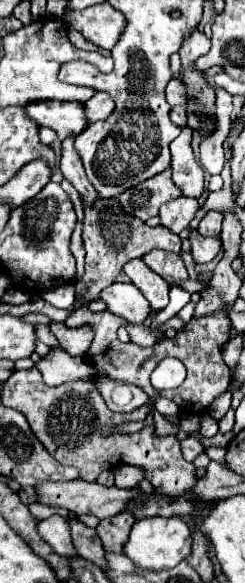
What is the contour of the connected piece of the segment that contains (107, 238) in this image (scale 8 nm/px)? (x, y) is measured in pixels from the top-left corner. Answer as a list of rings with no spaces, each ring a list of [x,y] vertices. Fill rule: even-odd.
[[[116,198],[110,200],[98,200],[94,206],[84,210],[84,248],[86,248],[86,268],[84,276],[74,284],[76,298],[82,304],[90,304],[92,300],[100,300],[100,292],[116,282],[116,276],[122,272],[122,266],[134,258],[144,258],[150,250],[160,248],[168,252],[180,252],[180,238],[172,234],[170,230],[156,226],[150,228],[142,220],[136,220],[122,212]]]

